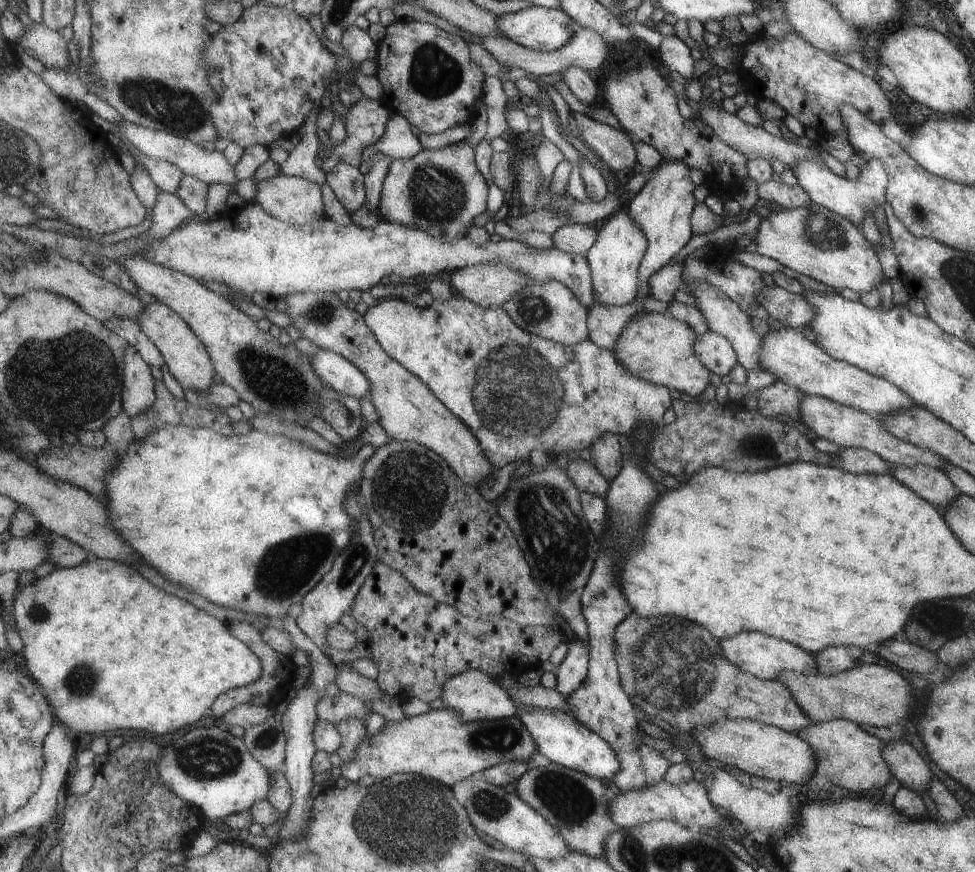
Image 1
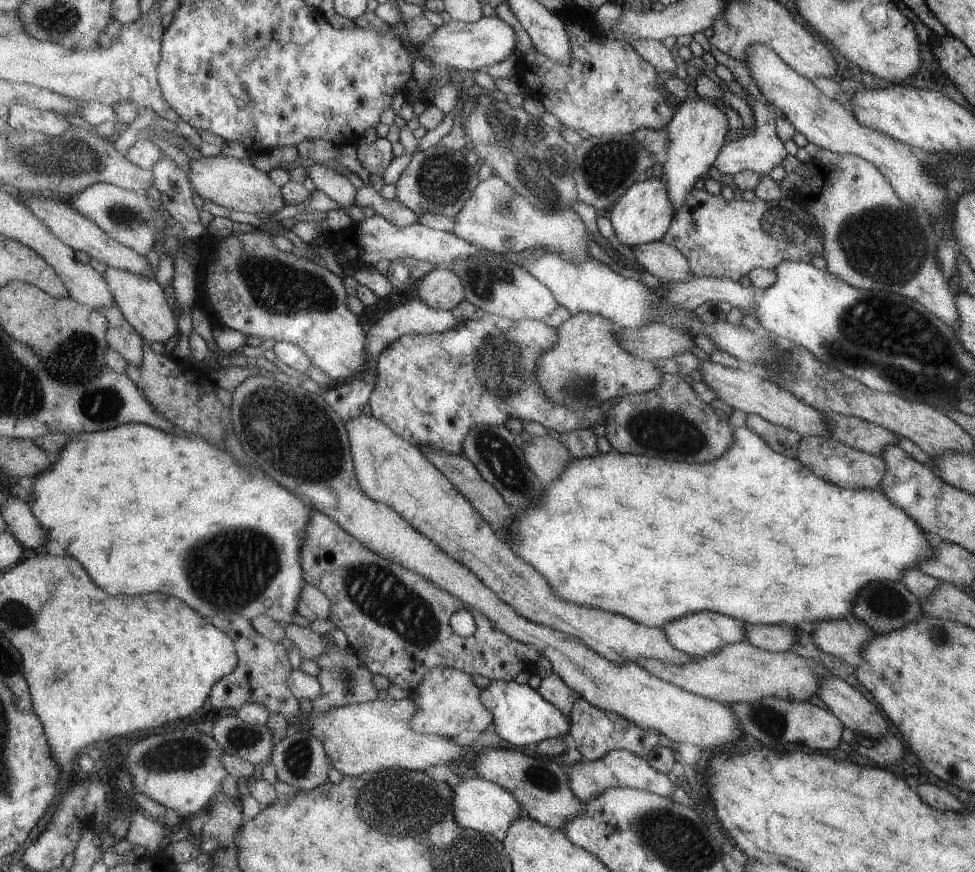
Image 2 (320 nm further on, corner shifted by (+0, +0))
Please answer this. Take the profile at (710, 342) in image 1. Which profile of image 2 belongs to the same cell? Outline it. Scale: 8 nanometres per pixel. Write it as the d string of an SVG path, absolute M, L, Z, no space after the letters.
M649 322L641 328L617 328L615 342L635 358L645 361L656 361L659 358L673 356L689 350L694 346L693 338L679 334L675 329Z

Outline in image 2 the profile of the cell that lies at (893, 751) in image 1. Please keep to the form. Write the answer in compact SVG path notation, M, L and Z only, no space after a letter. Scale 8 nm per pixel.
M829 672L825 678L821 678L817 697L825 703L827 710L853 734L861 732L877 740L887 730L883 716L873 708L873 704L865 700L865 696L861 696L847 682Z

